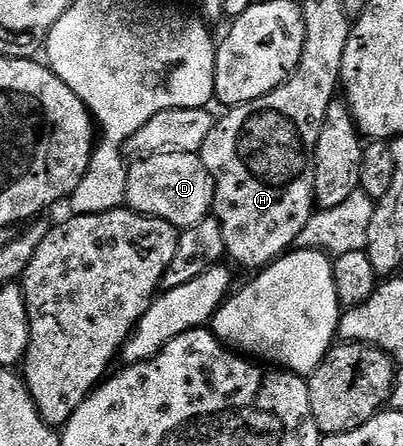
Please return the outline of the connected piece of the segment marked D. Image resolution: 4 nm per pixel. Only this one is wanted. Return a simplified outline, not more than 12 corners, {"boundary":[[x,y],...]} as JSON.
{"boundary":[[147,154],[127,204],[180,230],[212,215],[199,154]]}

